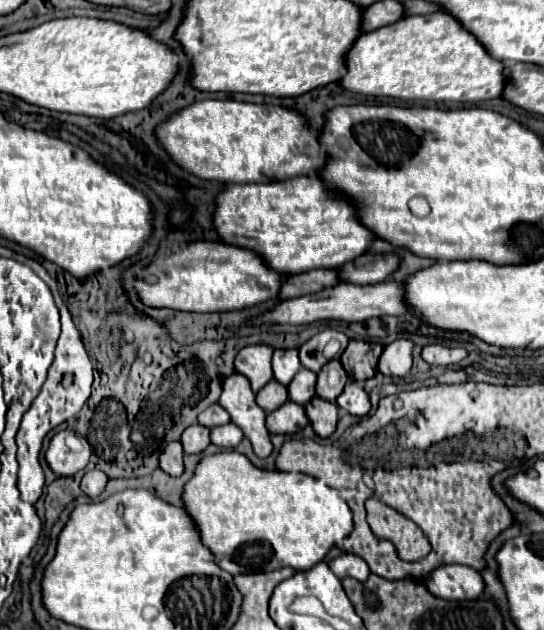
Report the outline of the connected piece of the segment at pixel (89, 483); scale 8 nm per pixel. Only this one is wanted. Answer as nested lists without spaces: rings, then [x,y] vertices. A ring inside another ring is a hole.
[[[94,469],[94,471],[88,471],[84,473],[82,477],[82,483],[80,483],[80,489],[90,497],[90,499],[96,499],[104,493],[106,489],[106,483],[108,483],[108,475],[100,469]]]

